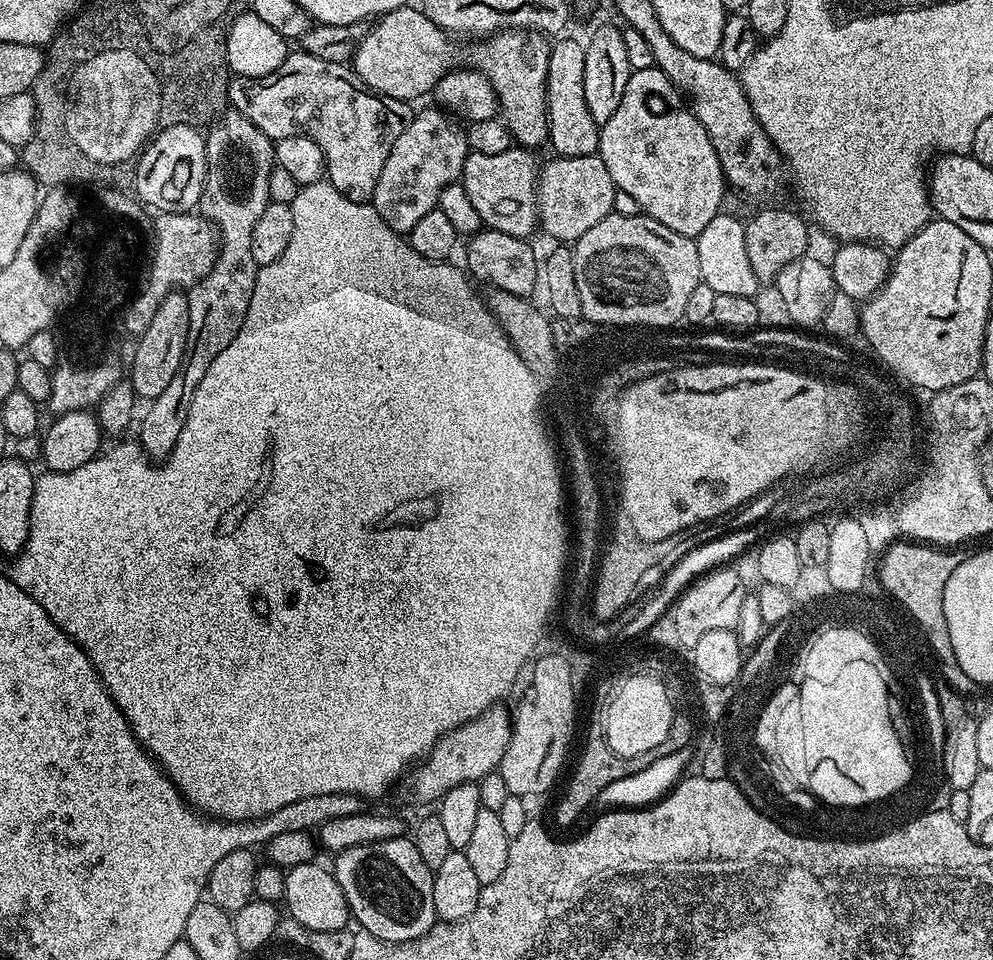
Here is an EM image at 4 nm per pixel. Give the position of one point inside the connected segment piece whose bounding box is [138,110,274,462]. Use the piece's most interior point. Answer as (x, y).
(239, 159)

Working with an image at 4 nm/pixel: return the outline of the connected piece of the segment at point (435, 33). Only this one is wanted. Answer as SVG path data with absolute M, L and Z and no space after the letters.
M419 7L387 12L369 27L356 47L350 66L370 91L405 102L426 97L439 80L457 67L453 37L425 16Z

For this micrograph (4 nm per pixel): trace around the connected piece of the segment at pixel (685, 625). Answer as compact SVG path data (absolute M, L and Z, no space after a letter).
M721 566L707 574L696 577L674 601L671 609L672 624L677 645L691 650L710 630L722 630L723 628L735 629L739 622L742 600L746 597L744 580L732 569L732 566Z

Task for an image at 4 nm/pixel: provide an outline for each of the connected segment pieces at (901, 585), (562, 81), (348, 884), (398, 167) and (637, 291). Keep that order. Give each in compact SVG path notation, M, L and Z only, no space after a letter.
M893 542L887 546L892 551L892 556L884 552L884 555L888 557L888 564L883 561L879 561L878 573L880 583L888 580L888 585L883 587L893 601L904 612L909 612L913 615L916 623L922 623L923 630L927 630L931 633L932 644L931 651L941 656L942 659L953 661L955 656L953 654L954 646L952 645L952 628L948 624L946 619L946 612L940 612L940 588L946 588L944 580L948 580L948 572L954 572L956 570L956 562L950 566L948 564L948 558L952 558L952 550L945 550L940 546L929 546L924 542L910 542L908 547L901 548L900 552L896 552L896 542Z
M560 40L550 47L550 64L546 70L546 110L548 111L548 138L556 156L582 158L600 151L601 125L590 118L586 106L586 54L584 44L576 40Z
M401 838L399 840L387 840L386 842L370 842L366 846L354 846L350 850L339 853L335 857L336 868L334 867L334 875L338 886L342 886L342 894L346 894L346 902L348 910L353 921L360 923L359 927L363 931L374 934L383 940L389 940L395 944L401 944L407 940L417 940L419 936L424 936L432 929L433 924L437 923L436 911L434 910L434 882L432 881L433 869L426 866L426 862L422 862L422 854L418 854L418 850L413 846L411 839Z
M431 107L418 110L401 137L394 142L394 149L390 150L382 166L370 201L390 228L403 236L423 215L437 207L446 185L461 179L470 151L465 127L443 109Z
M612 212L598 226L590 226L582 238L571 245L574 282L578 282L580 316L597 326L643 326L671 329L684 320L686 302L694 286L702 283L698 270L698 246L691 236L674 234L662 222L646 215L627 216Z

